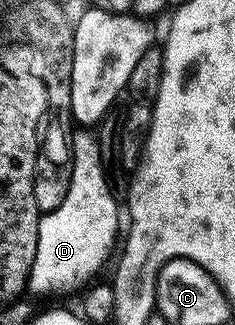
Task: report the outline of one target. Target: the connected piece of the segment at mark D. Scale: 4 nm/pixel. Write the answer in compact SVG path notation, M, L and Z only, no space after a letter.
M95 135L80 136L70 148L72 176L58 210L43 213L38 226L38 250L34 266L28 275L27 291L44 296L47 292L60 292L72 288L79 280L92 276L108 258L112 247L117 247L116 231L122 228L122 212L112 197L108 184L109 173L100 156L100 142Z

